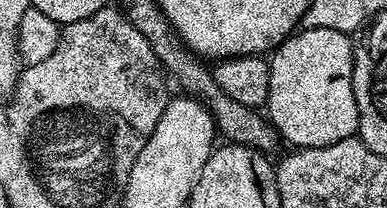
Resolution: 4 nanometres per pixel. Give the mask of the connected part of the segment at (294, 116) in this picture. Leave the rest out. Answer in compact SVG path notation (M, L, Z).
M301 28L289 35L272 51L269 71L271 86L267 103L267 118L277 129L278 135L290 142L293 148L330 146L357 134L359 112L353 91L354 43L349 34L335 28Z

